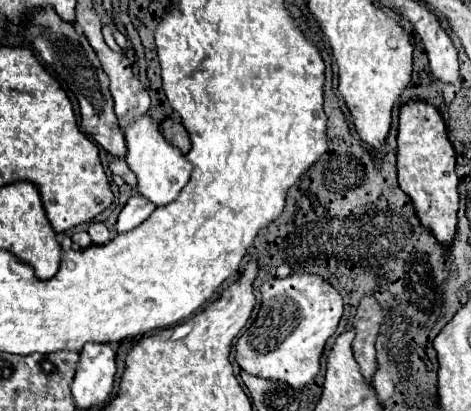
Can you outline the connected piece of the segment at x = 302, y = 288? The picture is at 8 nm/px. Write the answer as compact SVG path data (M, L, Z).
M288 275L284 279L266 281L260 287L262 305L254 323L236 343L236 363L260 379L288 383L300 391L320 371L320 359L326 341L342 319L342 297L320 275Z

